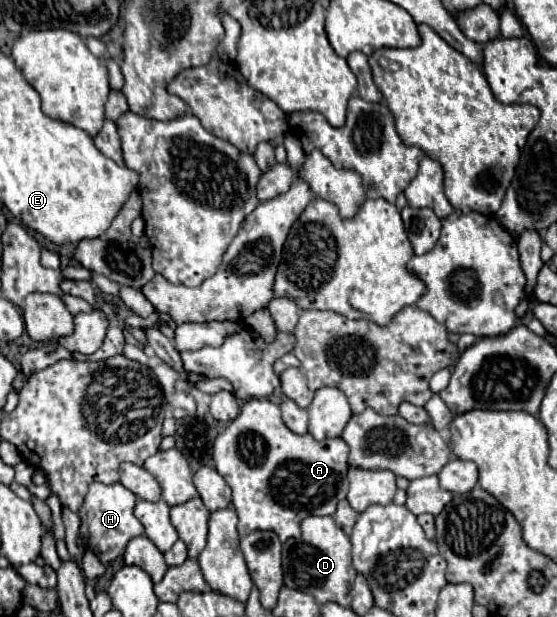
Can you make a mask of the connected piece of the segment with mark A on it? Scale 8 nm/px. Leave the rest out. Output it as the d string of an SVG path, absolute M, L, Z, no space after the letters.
M253 398L253 400L245 402L243 408L241 408L241 414L217 436L215 448L213 448L215 468L217 468L217 472L227 480L227 484L229 484L231 490L233 490L233 506L235 506L235 510L237 510L237 514L239 514L239 524L237 524L239 536L247 536L247 534L253 532L253 530L273 530L273 532L279 536L279 540L285 542L285 540L289 540L289 538L299 538L299 536L301 536L299 524L301 524L303 518L307 518L307 516L311 516L311 514L317 514L317 516L333 514L337 502L347 496L347 488L349 488L349 482L347 482L347 466L349 466L349 464L347 464L347 456L349 456L349 448L347 448L347 444L345 444L341 438L327 438L327 440L321 440L321 442L319 442L319 440L315 440L311 434L299 436L299 434L291 432L291 430L283 424L283 420L281 420L281 410L279 410L279 406L273 404L271 400L267 400L267 398Z

